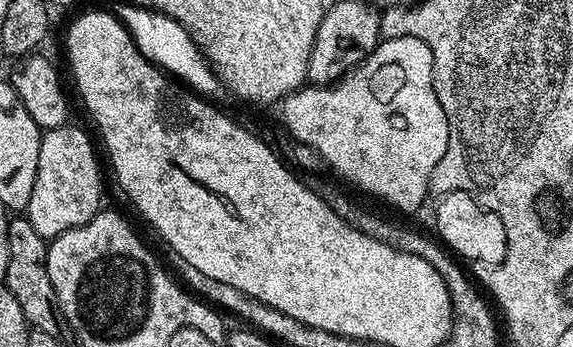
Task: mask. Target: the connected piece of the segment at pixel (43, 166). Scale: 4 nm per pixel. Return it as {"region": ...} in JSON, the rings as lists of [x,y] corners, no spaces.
{"region":[[[64,125],[42,132],[37,161],[37,181],[25,212],[37,233],[50,241],[55,236],[85,225],[101,209],[99,203],[99,159],[91,139],[79,127]]]}

